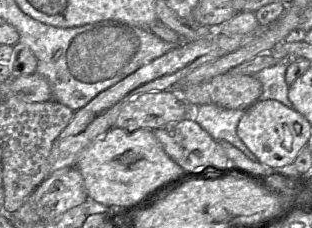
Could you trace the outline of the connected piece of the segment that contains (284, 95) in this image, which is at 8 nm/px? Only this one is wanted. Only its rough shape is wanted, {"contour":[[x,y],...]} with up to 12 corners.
{"contour":[[282,62],[254,74],[262,85],[260,100],[293,108]]}

